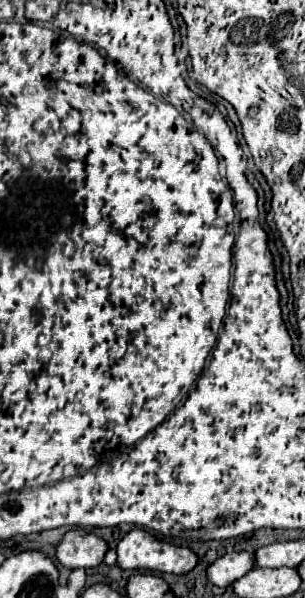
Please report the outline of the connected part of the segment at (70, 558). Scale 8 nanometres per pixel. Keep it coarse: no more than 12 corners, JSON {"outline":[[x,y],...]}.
{"outline":[[83,528],[57,546],[67,568],[103,562],[107,542]]}

